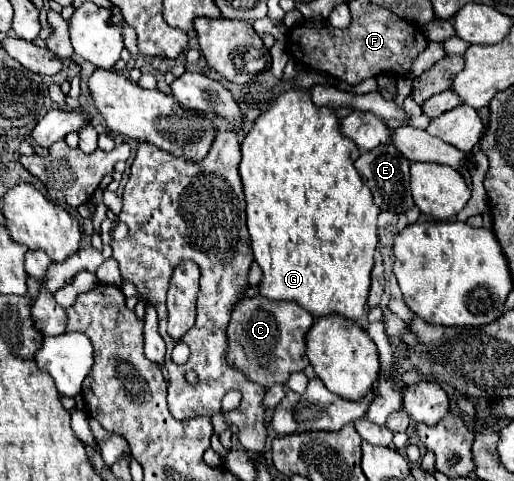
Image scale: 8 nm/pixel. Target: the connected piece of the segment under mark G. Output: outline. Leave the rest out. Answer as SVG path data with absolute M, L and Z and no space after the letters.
M299 89L281 93L269 111L261 113L241 143L241 181L247 203L247 227L255 261L263 269L259 293L267 299L297 301L313 317L339 313L361 319L369 293L369 275L377 247L377 215L371 189L355 169L359 147L341 133L341 121L333 107L315 107L311 94Z

